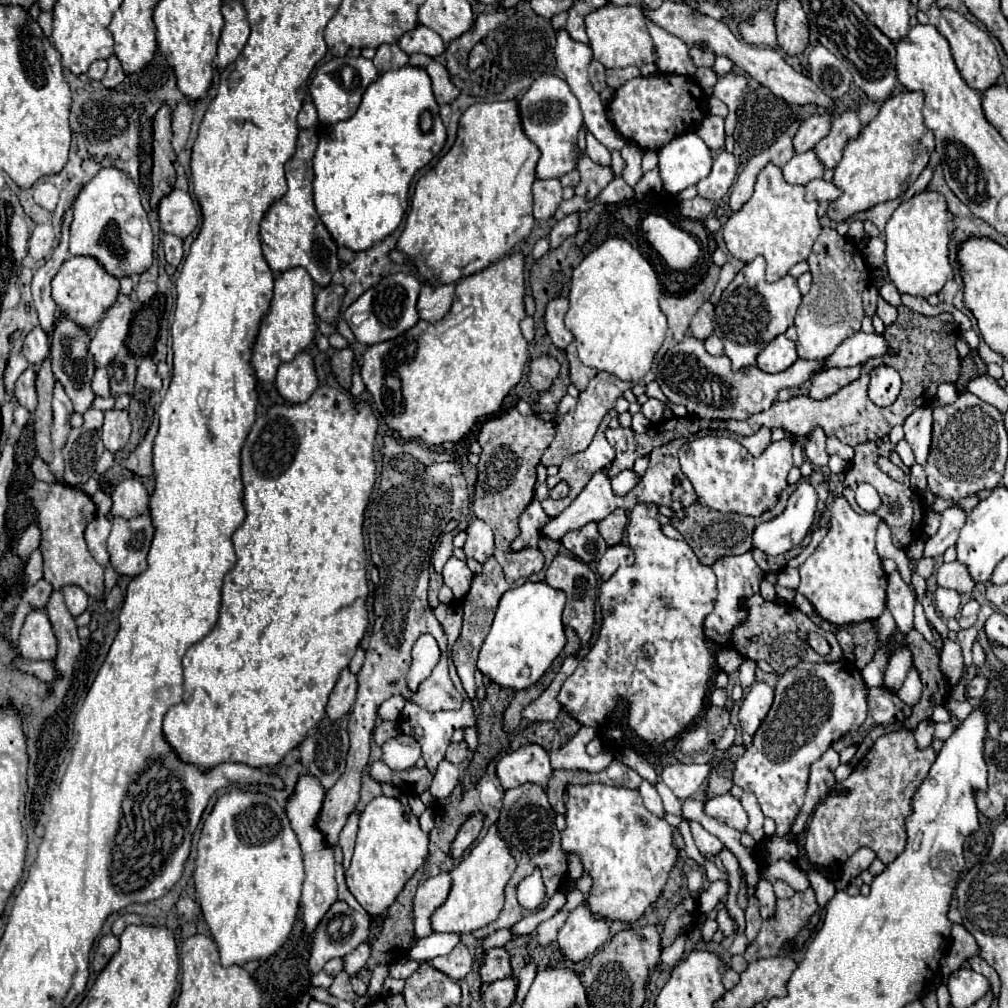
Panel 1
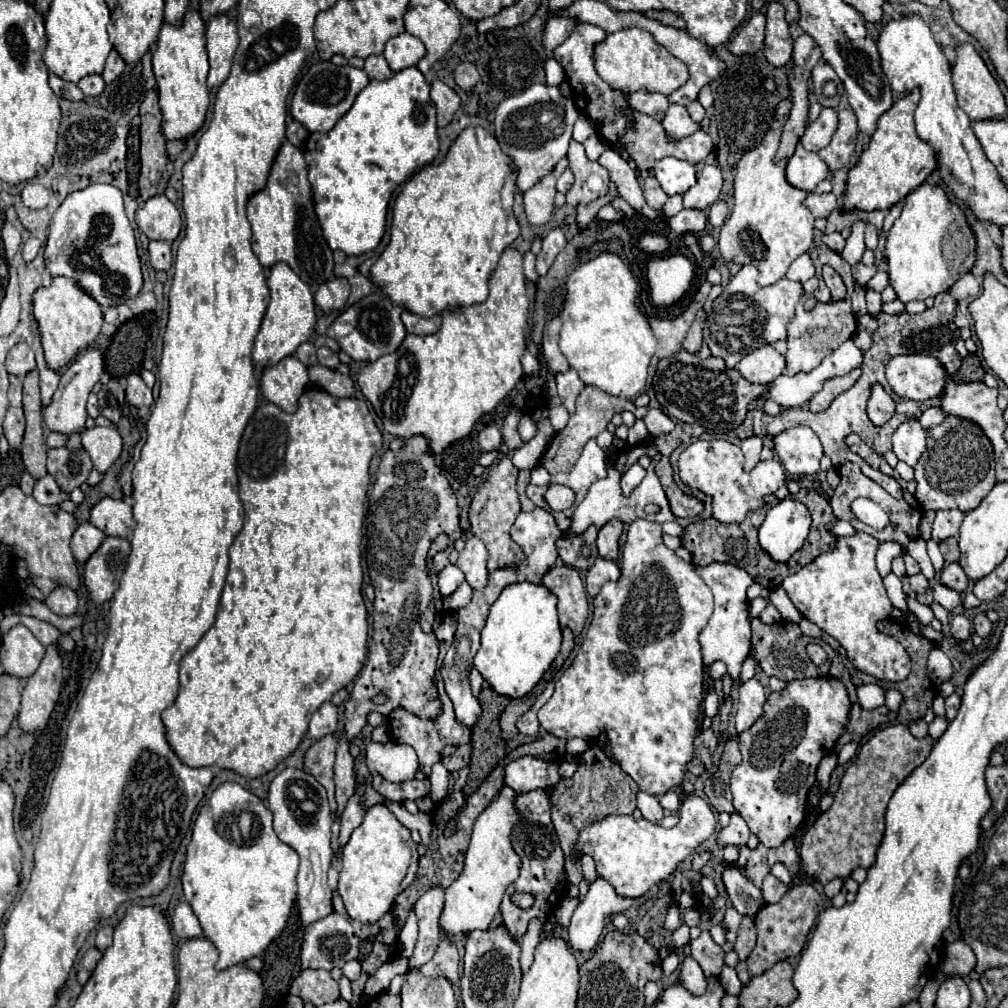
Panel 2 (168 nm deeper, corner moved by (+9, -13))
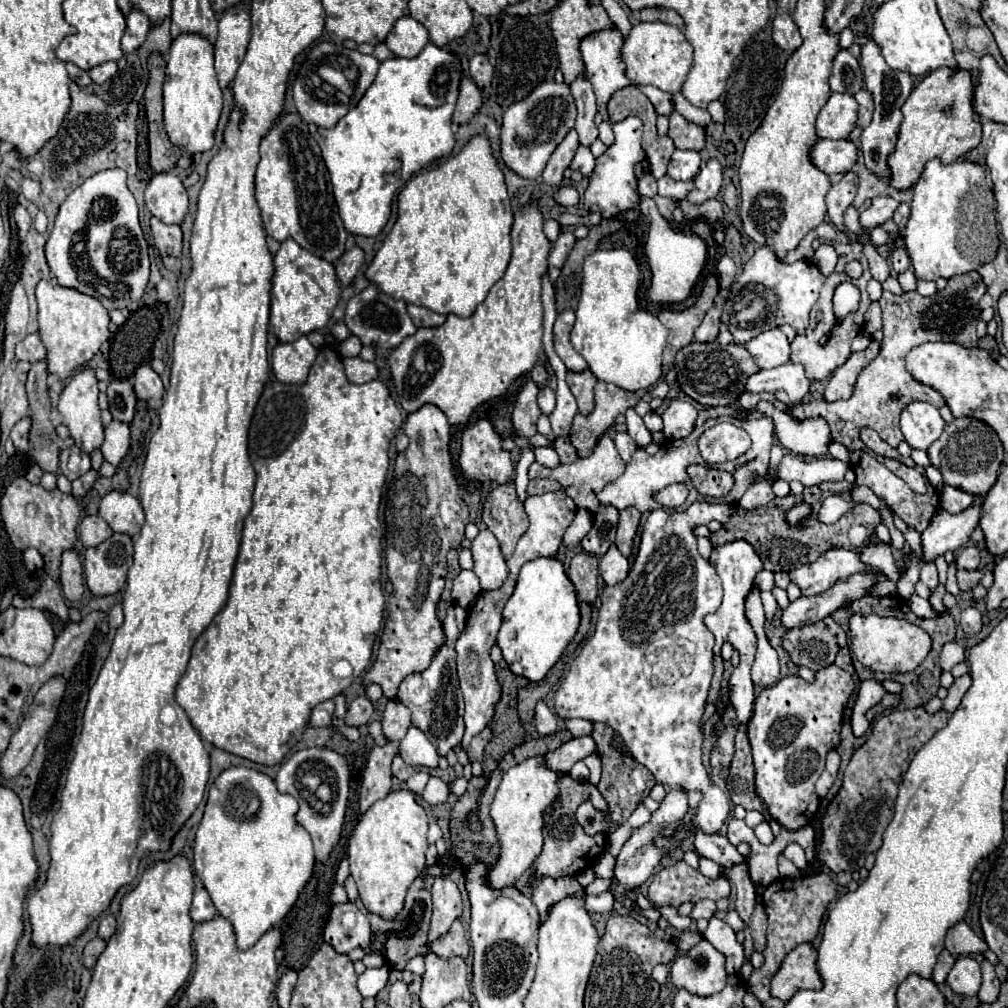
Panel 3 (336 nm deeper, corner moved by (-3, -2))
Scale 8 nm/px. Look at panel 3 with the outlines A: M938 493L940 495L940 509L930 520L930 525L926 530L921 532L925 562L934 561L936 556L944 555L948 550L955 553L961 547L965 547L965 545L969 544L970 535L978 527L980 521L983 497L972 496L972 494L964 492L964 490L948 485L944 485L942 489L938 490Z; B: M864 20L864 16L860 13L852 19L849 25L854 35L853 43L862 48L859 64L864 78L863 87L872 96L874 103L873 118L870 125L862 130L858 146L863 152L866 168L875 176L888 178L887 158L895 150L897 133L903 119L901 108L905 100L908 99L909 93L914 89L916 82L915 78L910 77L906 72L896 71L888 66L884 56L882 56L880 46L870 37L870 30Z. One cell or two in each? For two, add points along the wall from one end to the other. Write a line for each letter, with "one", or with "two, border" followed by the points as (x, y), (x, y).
A: two, border (976, 497), (974, 504), (959, 514), (953, 514), (940, 508)
B: one

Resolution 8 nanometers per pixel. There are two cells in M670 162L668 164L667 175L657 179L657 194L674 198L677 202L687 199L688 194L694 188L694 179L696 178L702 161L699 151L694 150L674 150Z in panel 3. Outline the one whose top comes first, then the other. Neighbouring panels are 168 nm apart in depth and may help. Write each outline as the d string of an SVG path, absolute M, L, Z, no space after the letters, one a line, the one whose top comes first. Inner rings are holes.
M676 149L673 153L667 175L676 181L694 181L702 165L699 151Z
M668 175L657 179L657 194L667 198L674 198L677 202L687 199L693 188L693 180L676 181Z

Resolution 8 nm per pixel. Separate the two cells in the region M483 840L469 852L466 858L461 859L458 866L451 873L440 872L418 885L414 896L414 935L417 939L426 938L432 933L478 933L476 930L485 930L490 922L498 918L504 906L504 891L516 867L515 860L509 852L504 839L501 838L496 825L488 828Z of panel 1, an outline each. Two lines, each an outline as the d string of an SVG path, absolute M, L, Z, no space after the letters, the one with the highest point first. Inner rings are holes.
M491 825L488 829L483 840L451 870L449 896L430 918L433 933L475 934L479 928L485 930L501 913L505 887L513 875L516 863L496 825Z
M440 872L418 885L414 896L414 935L417 939L433 933L430 918L447 900L451 889L450 873Z

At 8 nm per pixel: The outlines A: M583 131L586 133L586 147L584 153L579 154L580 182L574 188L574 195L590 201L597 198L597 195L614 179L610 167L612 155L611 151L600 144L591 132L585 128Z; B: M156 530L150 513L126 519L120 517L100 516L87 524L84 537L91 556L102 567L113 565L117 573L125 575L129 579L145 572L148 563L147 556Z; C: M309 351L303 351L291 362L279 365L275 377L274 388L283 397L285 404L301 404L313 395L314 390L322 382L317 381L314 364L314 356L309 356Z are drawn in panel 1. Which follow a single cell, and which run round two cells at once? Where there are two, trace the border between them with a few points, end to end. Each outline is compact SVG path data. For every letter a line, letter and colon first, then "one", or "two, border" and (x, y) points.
A: two, border (583, 154), (586, 154), (593, 161), (609, 167)
B: two, border (111, 517), (111, 529), (106, 539), (106, 550), (109, 554), (110, 564)
C: one

